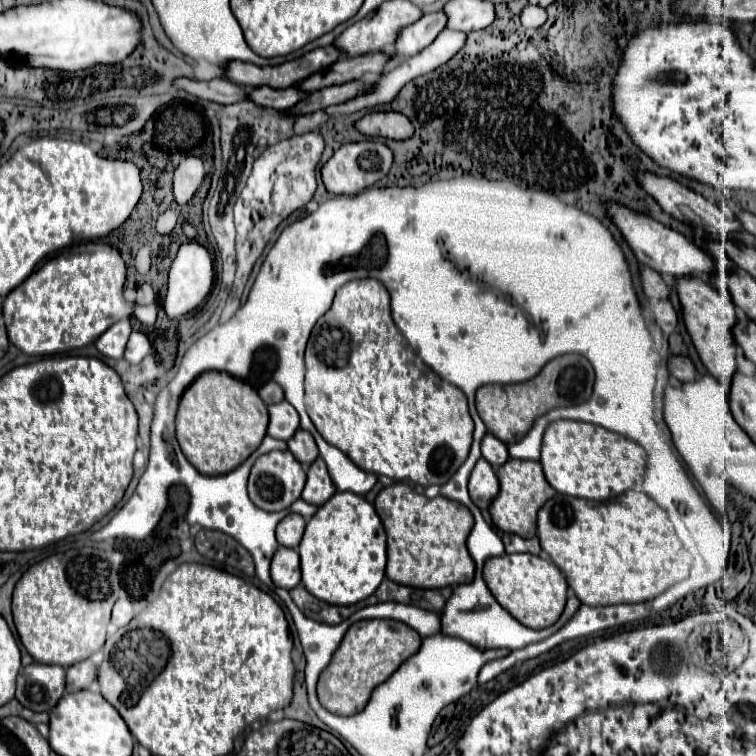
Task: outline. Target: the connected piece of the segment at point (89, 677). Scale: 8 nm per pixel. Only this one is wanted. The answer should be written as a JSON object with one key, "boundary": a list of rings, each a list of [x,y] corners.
{"boundary":[[[85,659],[67,669],[67,693],[77,693],[91,687],[97,681],[97,667],[91,659]]]}

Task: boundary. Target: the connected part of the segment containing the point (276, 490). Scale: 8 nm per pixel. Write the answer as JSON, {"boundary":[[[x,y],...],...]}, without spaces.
{"boundary":[[[269,451],[261,455],[249,475],[249,499],[263,511],[283,511],[289,509],[301,497],[305,487],[305,471],[301,463],[289,451]]]}

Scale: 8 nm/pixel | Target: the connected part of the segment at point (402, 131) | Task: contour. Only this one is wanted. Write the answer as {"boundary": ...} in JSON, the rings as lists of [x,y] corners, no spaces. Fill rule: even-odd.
{"boundary":[[[387,111],[387,113],[369,113],[357,121],[357,129],[369,137],[385,137],[405,141],[413,137],[413,125],[405,115]]]}

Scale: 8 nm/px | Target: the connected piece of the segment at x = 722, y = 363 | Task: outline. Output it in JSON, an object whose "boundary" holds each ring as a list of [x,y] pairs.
{"boundary":[[[689,277],[689,279],[677,279],[677,291],[683,305],[683,319],[687,325],[687,331],[693,339],[693,345],[707,367],[711,375],[717,377],[721,387],[729,393],[731,391],[731,379],[737,371],[737,359],[735,359],[735,337],[733,327],[737,323],[735,305],[729,295],[721,295],[711,283],[703,281],[701,277]]]}

